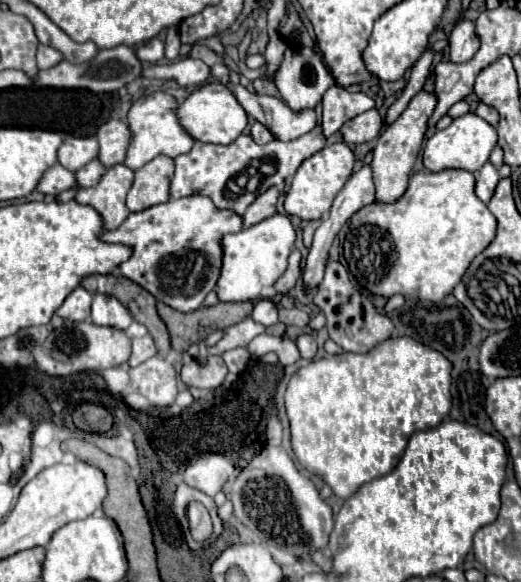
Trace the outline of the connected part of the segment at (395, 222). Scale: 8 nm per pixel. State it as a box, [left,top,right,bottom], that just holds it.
[343,170,497,302]

